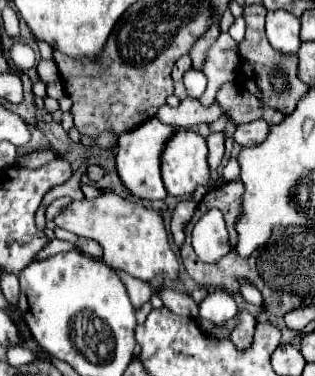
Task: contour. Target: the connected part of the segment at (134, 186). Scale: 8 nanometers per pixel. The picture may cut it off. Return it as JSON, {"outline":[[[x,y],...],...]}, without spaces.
{"outline":[[[156,117],[146,121],[144,125],[138,125],[136,129],[120,135],[118,139],[118,151],[116,151],[116,169],[124,185],[130,189],[132,195],[140,199],[164,199],[168,193],[162,185],[160,175],[160,155],[168,143],[168,139],[178,131],[176,125],[160,123]]]}

